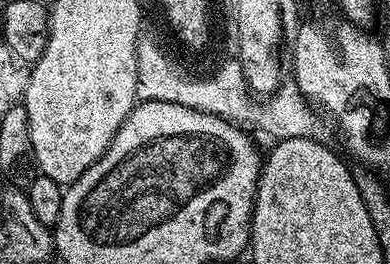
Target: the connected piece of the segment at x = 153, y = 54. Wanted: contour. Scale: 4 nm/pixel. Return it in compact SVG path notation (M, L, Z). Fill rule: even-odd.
M144 36L136 43L136 71L138 72L136 97L140 102L182 104L186 108L194 108L203 114L213 114L228 122L237 124L253 122L254 125L261 126L272 140L321 137L320 122L316 119L317 111L296 85L281 85L275 94L263 100L254 100L239 61L222 63L209 78L187 78L172 67L171 60L160 51L158 43L151 42Z

